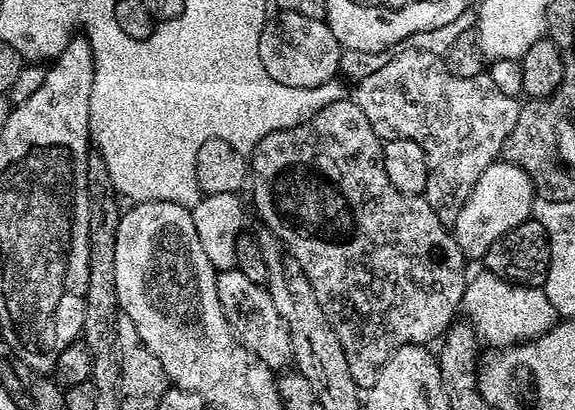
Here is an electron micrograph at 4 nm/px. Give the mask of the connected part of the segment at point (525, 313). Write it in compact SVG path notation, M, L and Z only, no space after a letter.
M486 270L480 272L477 276L472 275L468 279L460 307L462 313L467 314L466 319L471 323L476 336L486 345L489 343L491 344L489 346L493 348L512 347L518 343L534 339L536 336L543 336L553 325L558 323L558 312L542 288L515 284L509 280L503 280L500 276L493 275L492 272Z

